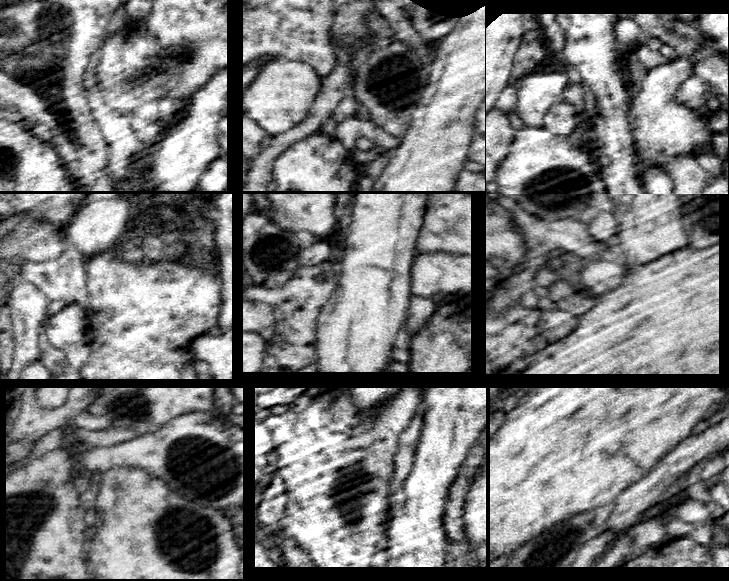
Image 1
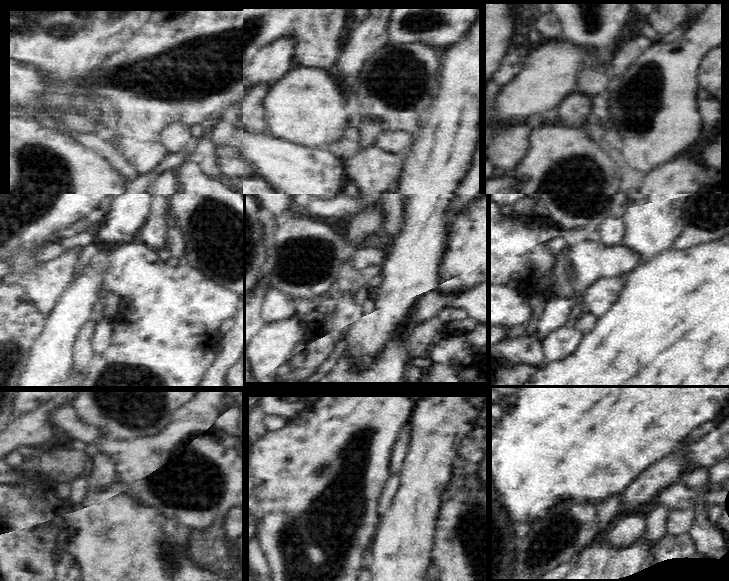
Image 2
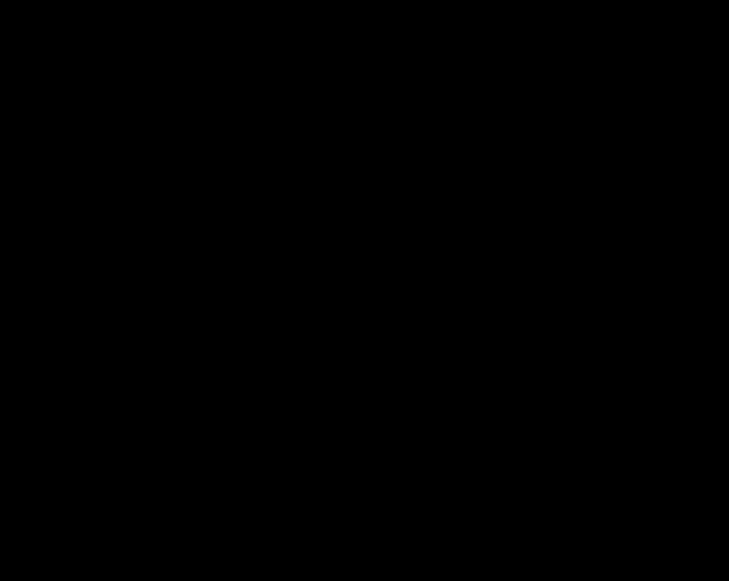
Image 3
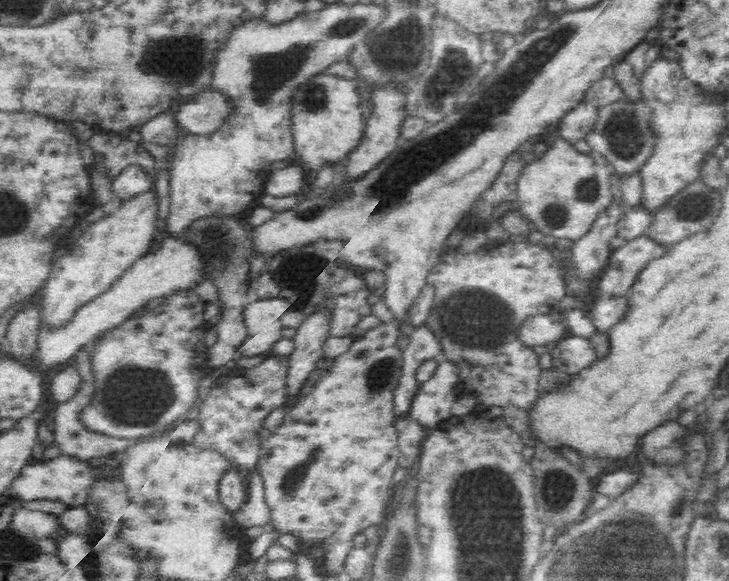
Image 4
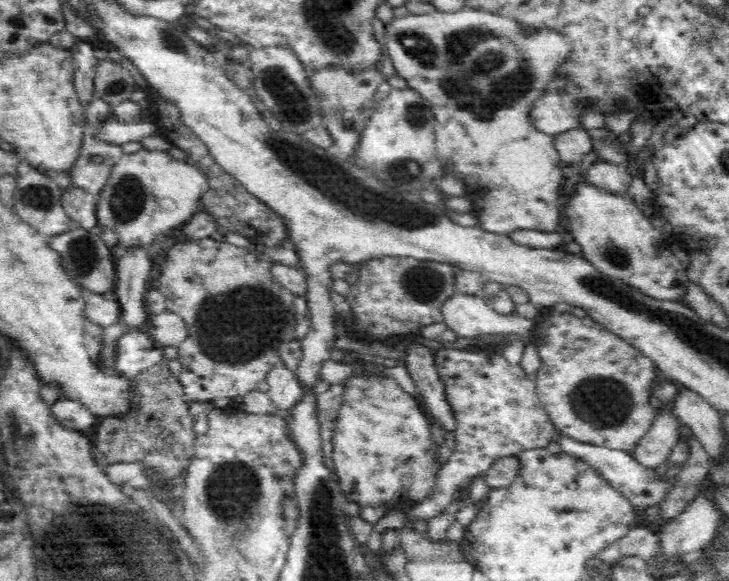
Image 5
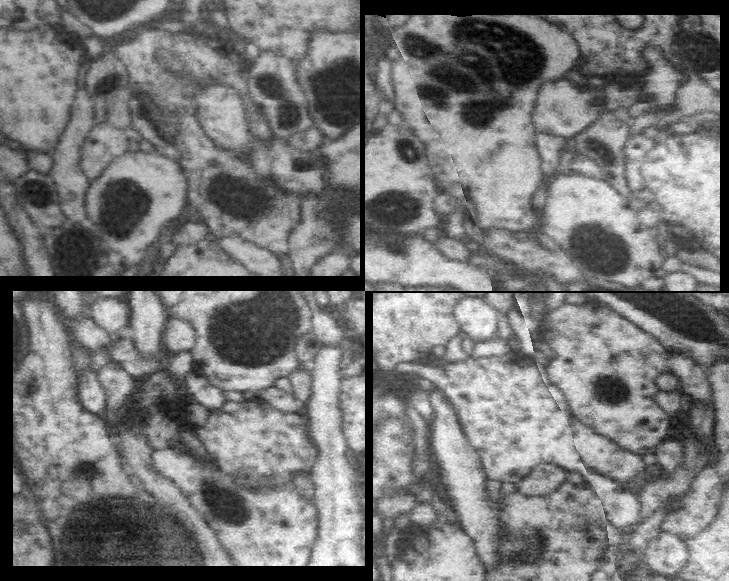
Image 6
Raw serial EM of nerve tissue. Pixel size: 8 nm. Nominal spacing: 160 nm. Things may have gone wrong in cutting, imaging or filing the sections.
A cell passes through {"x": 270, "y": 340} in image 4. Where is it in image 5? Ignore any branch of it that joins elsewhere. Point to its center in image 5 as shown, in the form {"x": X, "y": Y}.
{"x": 469, "y": 316}

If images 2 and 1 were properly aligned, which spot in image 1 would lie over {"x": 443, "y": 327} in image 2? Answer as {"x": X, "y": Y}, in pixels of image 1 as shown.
{"x": 433, "y": 313}

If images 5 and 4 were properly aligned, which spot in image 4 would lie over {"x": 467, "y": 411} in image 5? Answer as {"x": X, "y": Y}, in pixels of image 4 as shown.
{"x": 254, "y": 418}

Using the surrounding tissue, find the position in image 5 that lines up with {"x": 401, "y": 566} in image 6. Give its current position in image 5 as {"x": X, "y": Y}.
{"x": 389, "y": 552}

